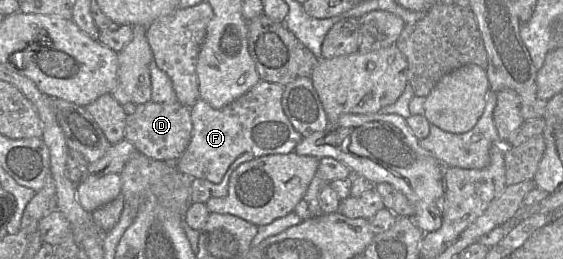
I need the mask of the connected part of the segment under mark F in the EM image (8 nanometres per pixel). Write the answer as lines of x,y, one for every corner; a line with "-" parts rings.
261,80
246,94
220,109
214,109
206,101
198,99
191,107
192,139
186,151
176,160
177,169
192,178
205,179
218,184
232,163
245,153
251,153
255,158
260,158
294,152
304,137
295,130
283,110
283,93
284,86

